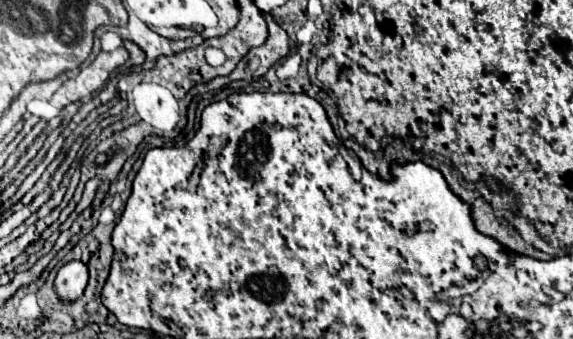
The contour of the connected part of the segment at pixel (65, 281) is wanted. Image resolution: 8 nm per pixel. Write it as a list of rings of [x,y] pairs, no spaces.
[[[82,262],[64,264],[54,278],[54,292],[62,302],[74,302],[88,284],[88,268]]]

